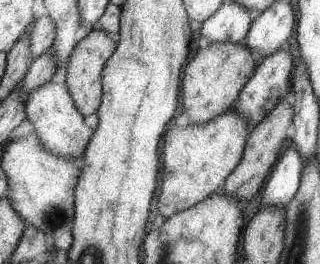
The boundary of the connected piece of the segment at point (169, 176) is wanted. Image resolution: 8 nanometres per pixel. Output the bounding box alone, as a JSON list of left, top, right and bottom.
[158,109,253,219]

